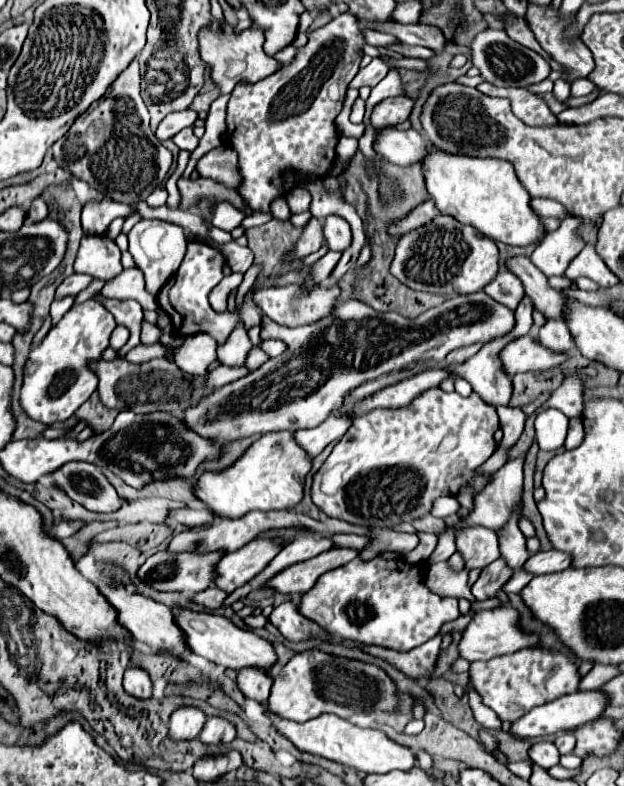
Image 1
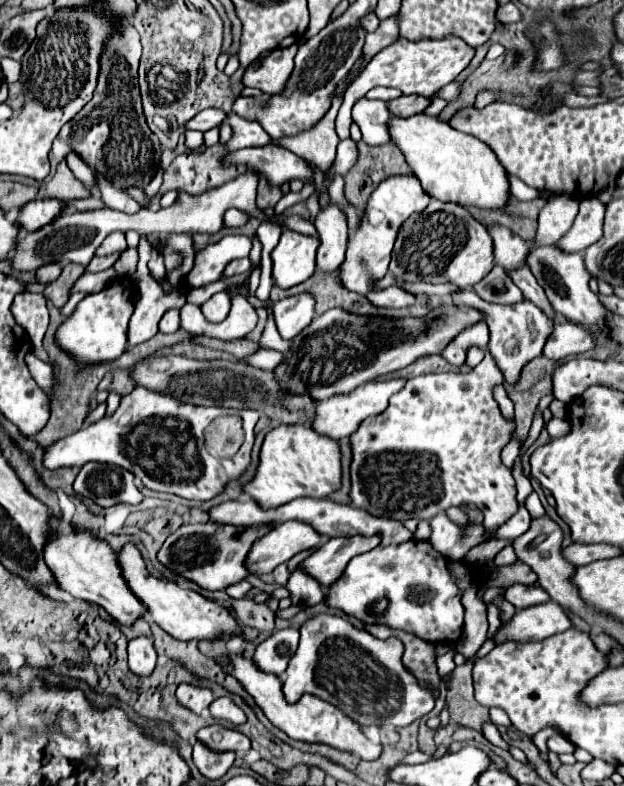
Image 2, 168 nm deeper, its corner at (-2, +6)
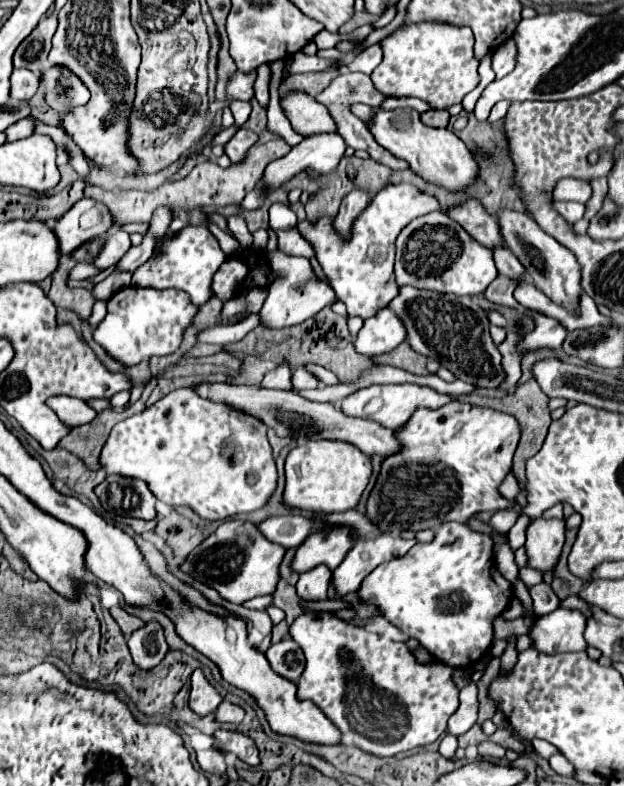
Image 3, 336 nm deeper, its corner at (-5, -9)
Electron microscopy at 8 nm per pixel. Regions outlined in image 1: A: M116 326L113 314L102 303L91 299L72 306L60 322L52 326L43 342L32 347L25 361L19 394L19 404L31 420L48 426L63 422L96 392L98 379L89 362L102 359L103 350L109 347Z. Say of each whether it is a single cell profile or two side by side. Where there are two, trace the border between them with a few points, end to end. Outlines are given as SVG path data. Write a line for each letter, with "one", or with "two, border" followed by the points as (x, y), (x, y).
A: one

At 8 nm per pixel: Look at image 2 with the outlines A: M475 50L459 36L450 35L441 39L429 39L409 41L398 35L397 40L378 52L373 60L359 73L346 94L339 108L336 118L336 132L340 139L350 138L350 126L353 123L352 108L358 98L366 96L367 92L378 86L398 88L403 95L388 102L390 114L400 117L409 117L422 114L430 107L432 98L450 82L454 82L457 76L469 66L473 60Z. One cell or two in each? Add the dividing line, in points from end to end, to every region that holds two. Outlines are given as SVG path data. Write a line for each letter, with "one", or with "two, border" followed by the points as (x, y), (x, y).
A: two, border (403, 95), (416, 93), (431, 99)

